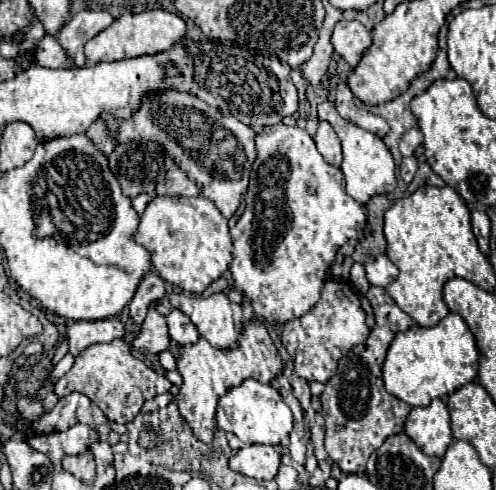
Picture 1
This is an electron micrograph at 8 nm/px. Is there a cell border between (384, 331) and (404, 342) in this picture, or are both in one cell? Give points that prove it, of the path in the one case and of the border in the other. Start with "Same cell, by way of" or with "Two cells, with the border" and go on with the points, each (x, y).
Two cells, with the border (395, 396), (385, 389), (382, 376), (383, 363), (395, 335), (406, 331), (414, 324)

